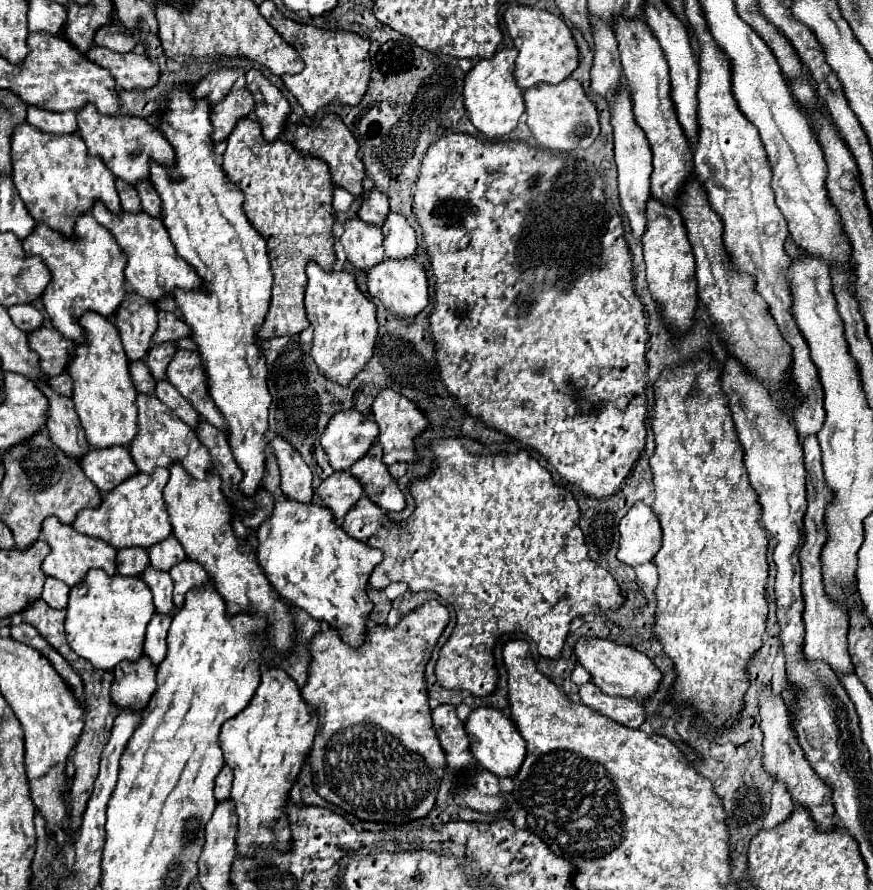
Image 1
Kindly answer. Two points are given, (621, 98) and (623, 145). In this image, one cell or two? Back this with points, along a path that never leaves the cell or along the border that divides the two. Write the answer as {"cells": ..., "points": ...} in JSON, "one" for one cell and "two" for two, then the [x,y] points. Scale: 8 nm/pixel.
{"cells":"one","points":[[623,122]]}

